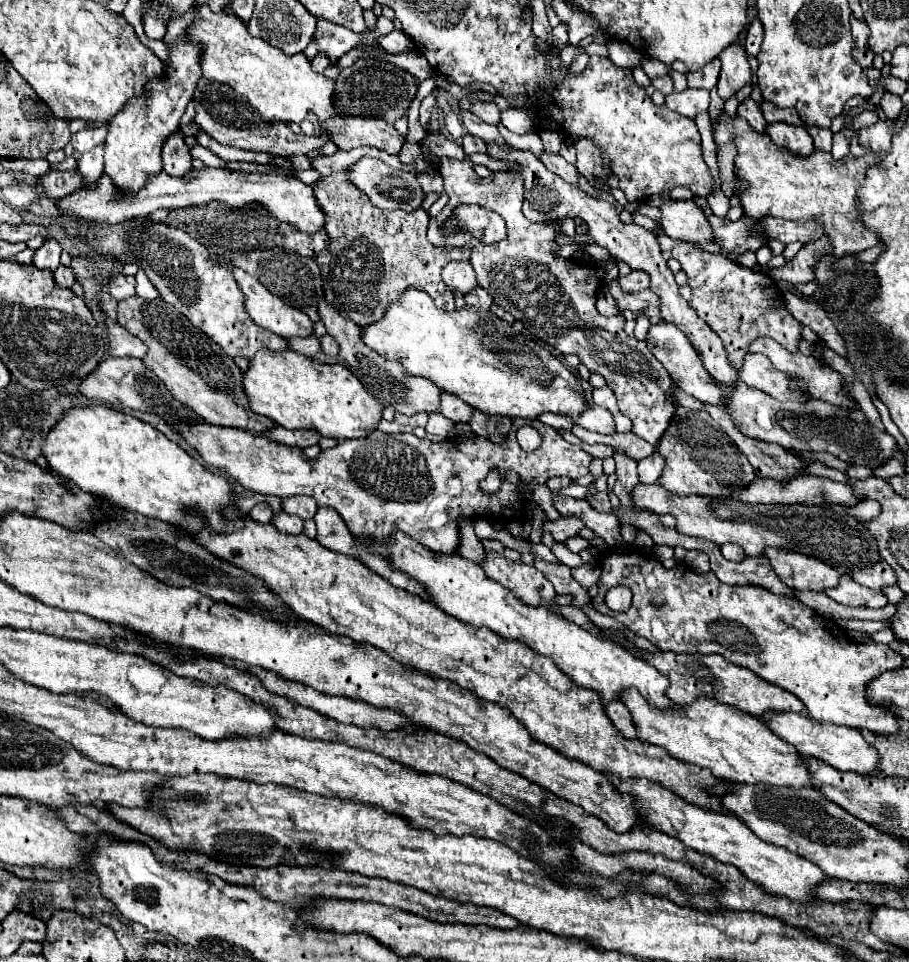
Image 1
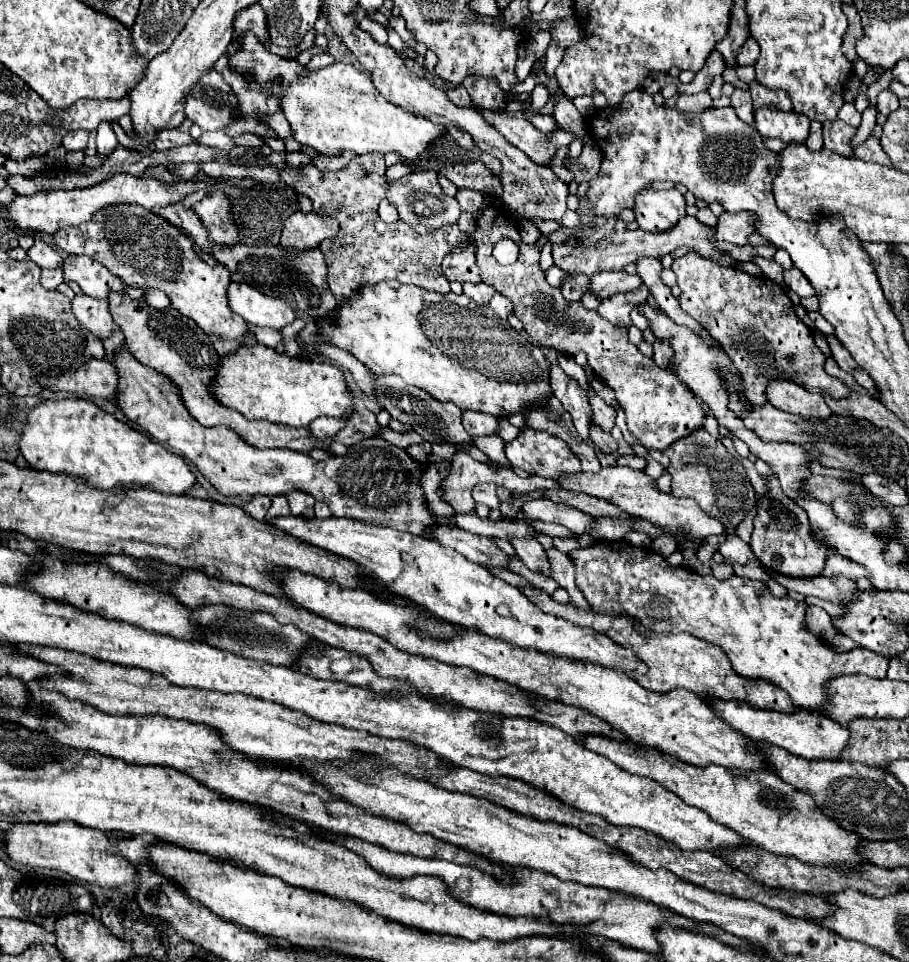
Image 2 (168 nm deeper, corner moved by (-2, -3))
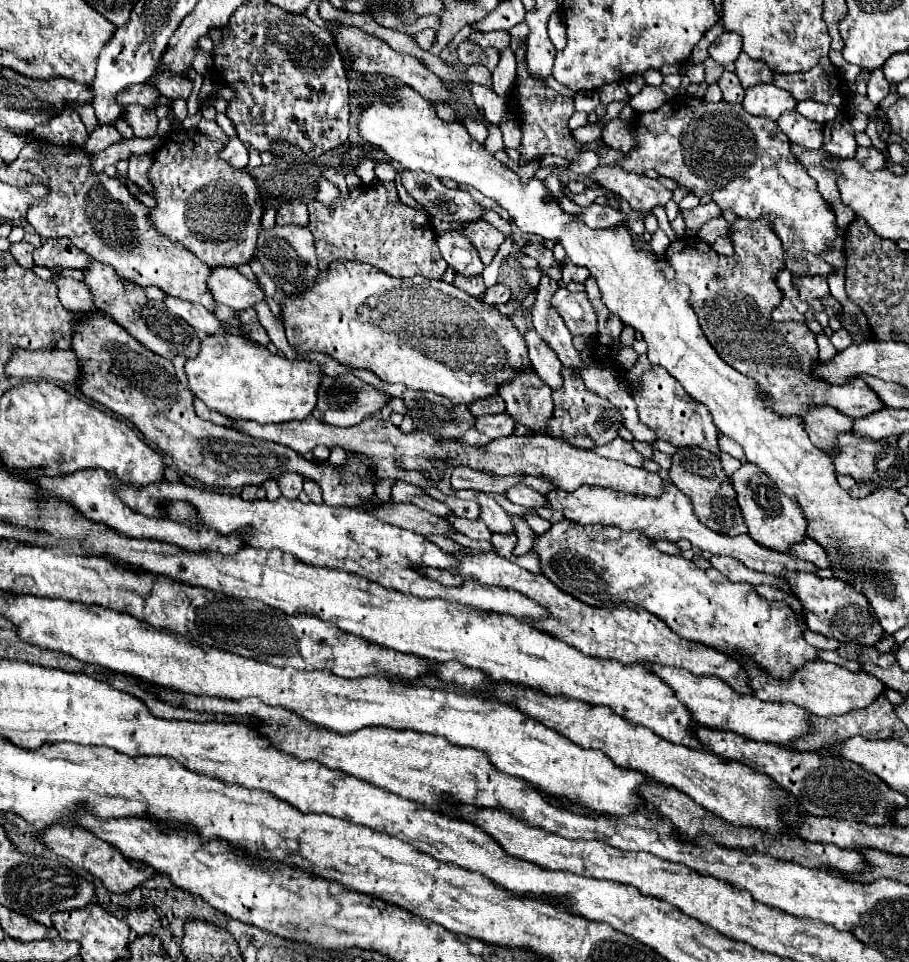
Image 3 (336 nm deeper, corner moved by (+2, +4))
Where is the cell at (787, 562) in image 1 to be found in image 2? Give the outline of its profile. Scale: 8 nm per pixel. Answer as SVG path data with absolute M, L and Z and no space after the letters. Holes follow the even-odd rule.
M768 477L768 487L770 487L770 495L762 497L758 517L754 519L754 531L750 541L754 555L766 569L786 577L810 579L822 575L826 563L826 551L824 547L820 547L820 543L816 543L810 537L810 523L804 509L782 493L776 477Z

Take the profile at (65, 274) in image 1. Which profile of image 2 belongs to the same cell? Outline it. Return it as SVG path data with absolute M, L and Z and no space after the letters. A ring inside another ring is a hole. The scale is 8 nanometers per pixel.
M56 267L56 269L44 269L44 271L42 271L42 277L40 277L40 283L42 283L46 289L58 289L58 285L64 283L62 269L60 269L60 267Z

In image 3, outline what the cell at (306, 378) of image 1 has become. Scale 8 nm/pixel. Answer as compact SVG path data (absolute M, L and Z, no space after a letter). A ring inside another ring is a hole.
M212 334L202 340L198 356L186 360L184 372L192 394L208 408L232 420L254 420L258 424L304 420L316 406L318 382L322 376L316 362L290 362L238 334Z

